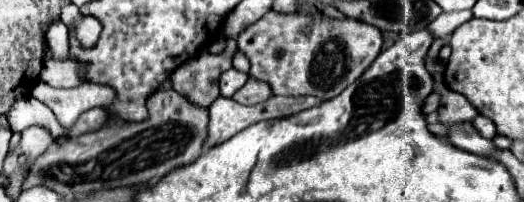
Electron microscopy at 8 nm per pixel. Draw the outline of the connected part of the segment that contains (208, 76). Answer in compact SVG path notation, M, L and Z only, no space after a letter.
M229 37L225 41L225 49L219 55L197 55L183 63L179 71L171 75L173 89L189 97L193 103L201 107L209 107L215 97L219 97L219 73L233 67L233 57L237 53L235 39Z

